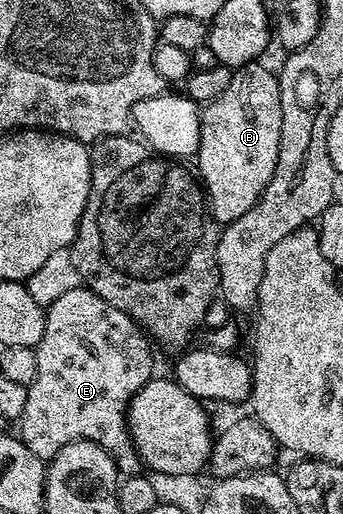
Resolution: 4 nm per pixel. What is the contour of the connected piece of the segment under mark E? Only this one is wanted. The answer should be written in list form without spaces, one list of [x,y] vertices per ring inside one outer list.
[[[79,286],[68,294],[61,295],[46,308],[44,338],[40,338],[36,349],[36,378],[28,385],[24,414],[17,421],[17,435],[36,454],[36,458],[49,461],[68,442],[87,440],[96,442],[114,460],[123,477],[141,476],[144,465],[130,437],[128,413],[130,399],[155,375],[154,352],[147,333],[124,310],[116,310],[112,302],[104,302],[100,294],[88,287]]]

